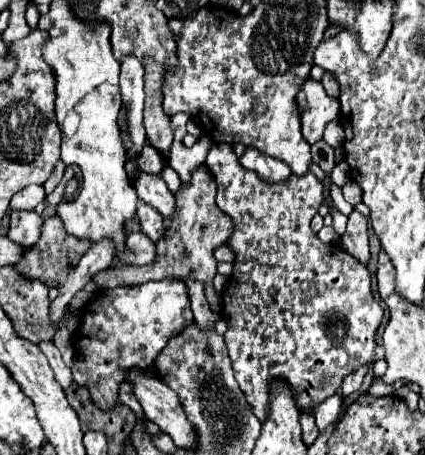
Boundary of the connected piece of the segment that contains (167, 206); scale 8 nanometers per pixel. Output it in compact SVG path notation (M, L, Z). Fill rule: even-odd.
M141 173L139 179L135 181L135 191L137 191L137 197L145 201L149 207L157 209L157 213L161 213L165 221L173 219L175 209L177 209L175 197L169 193L161 175Z

